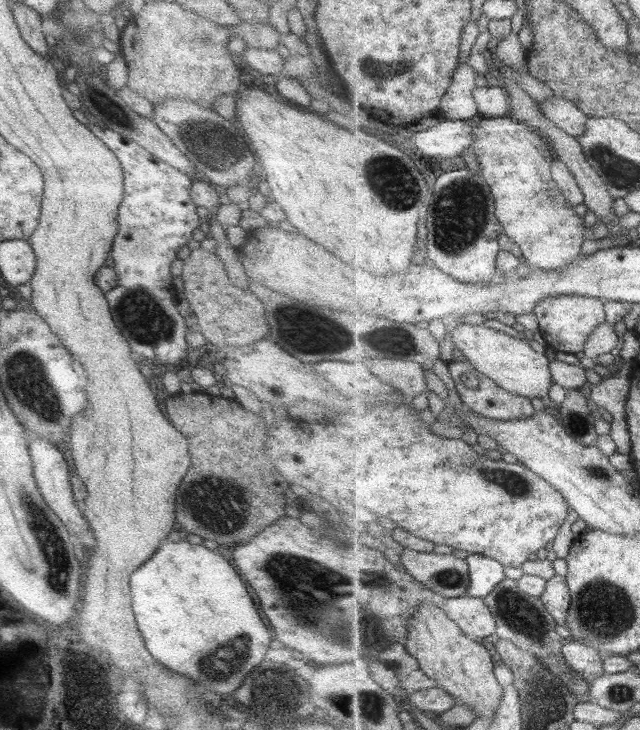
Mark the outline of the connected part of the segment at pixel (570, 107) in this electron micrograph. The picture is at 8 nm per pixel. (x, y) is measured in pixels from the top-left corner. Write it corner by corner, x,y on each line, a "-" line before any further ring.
565,97
547,98
539,103
544,114
549,121
553,121
557,127
574,137
583,136
587,130
589,117
583,112
575,102

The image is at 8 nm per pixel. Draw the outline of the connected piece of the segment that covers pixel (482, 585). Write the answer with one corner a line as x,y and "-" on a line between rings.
468,555
471,587
469,596
485,598
506,579
506,566
485,555

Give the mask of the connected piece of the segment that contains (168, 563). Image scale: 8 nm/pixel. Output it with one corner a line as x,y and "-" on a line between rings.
163,540
159,548
130,574
131,608
145,648
169,670
189,676
195,682
201,680
219,694
231,694
239,688
245,675
264,659
272,639
247,588
234,565
217,552
193,546
191,542

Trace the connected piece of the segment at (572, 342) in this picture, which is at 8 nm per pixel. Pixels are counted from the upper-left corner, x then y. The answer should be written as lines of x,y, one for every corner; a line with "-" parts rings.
578,295
551,296
541,300
535,308
534,314
547,347
569,354
584,352
589,336
601,324
606,323
607,317
604,300

